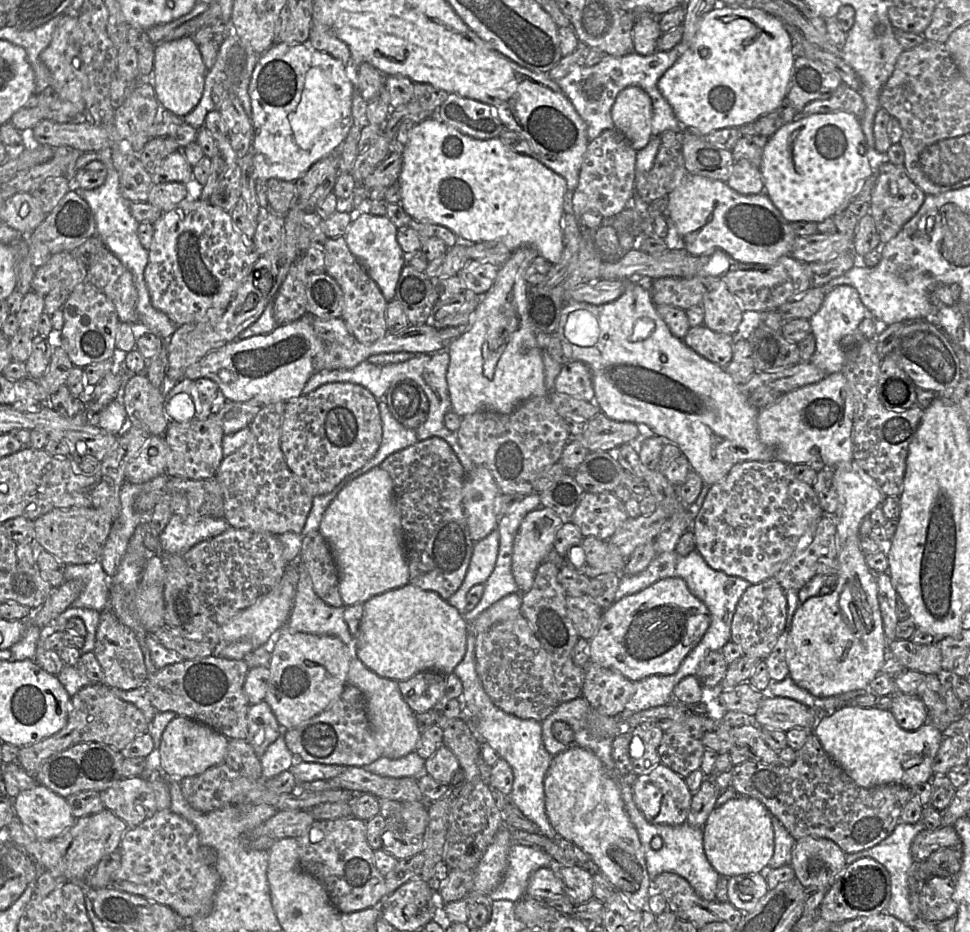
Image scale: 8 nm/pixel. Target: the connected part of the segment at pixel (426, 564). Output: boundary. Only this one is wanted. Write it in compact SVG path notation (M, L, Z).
M438 437L417 442L390 455L379 467L388 472L393 482L394 502L401 516L403 544L409 566L409 583L435 592L447 601L465 578L474 546L463 508L466 471L450 445Z

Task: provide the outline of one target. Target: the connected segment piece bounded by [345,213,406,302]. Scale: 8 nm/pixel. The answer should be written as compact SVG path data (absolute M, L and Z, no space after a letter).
M362 213L358 218L353 218L345 236L349 250L378 285L387 302L395 299L397 283L406 264L405 253L397 241L397 232L398 228L387 216Z

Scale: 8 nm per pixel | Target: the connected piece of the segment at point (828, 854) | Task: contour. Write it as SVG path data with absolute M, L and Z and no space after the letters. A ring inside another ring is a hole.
M806 836L795 842L790 865L805 888L816 886L829 890L847 866L846 853L830 839Z

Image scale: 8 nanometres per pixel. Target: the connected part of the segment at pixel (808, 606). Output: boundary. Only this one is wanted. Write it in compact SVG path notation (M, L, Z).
M853 462L852 469L834 469L834 484L839 496L839 506L833 516L836 522L838 582L831 594L811 597L797 608L787 639L788 677L802 689L820 698L868 689L888 657L887 639L878 602L876 574L866 564L866 554L860 548L859 534L862 520L882 505L885 496L875 481Z

